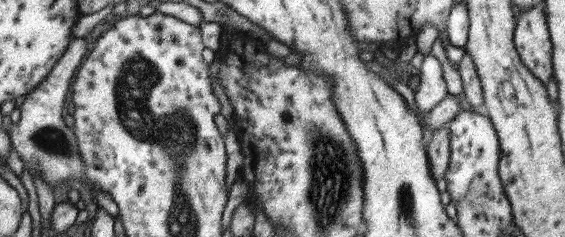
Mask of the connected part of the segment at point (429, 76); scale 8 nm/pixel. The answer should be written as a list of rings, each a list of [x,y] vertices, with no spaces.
[[[426,54],[419,67],[419,79],[414,105],[420,113],[428,113],[434,105],[446,97],[446,83],[442,77],[442,65],[436,57]]]

